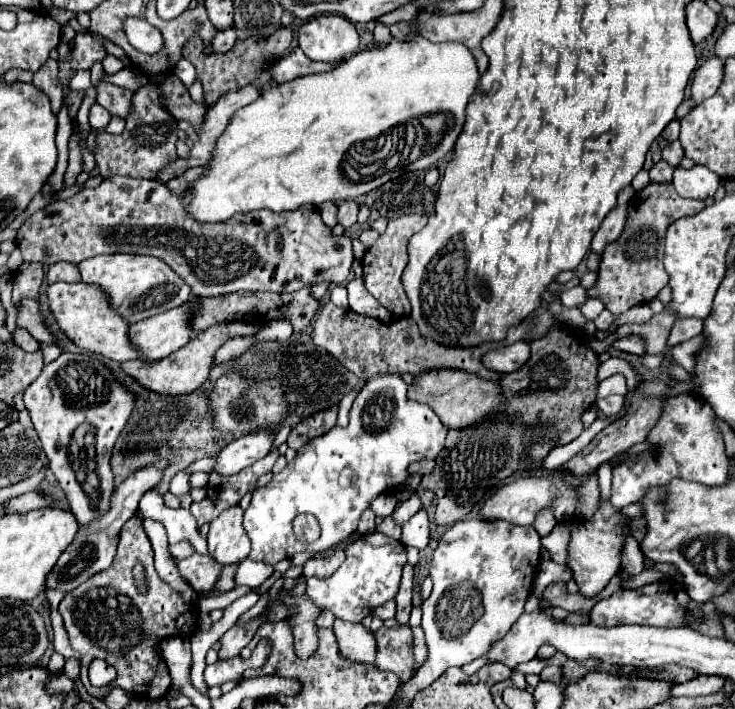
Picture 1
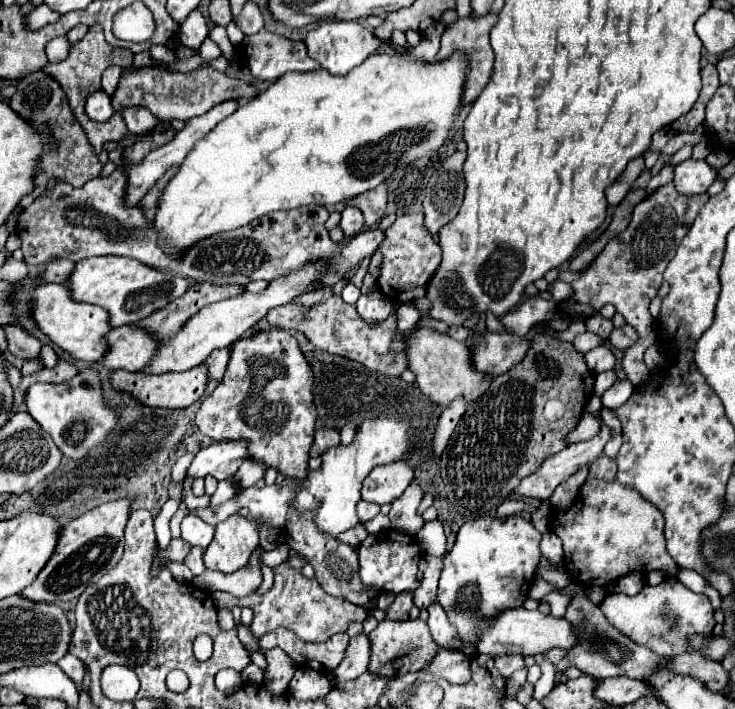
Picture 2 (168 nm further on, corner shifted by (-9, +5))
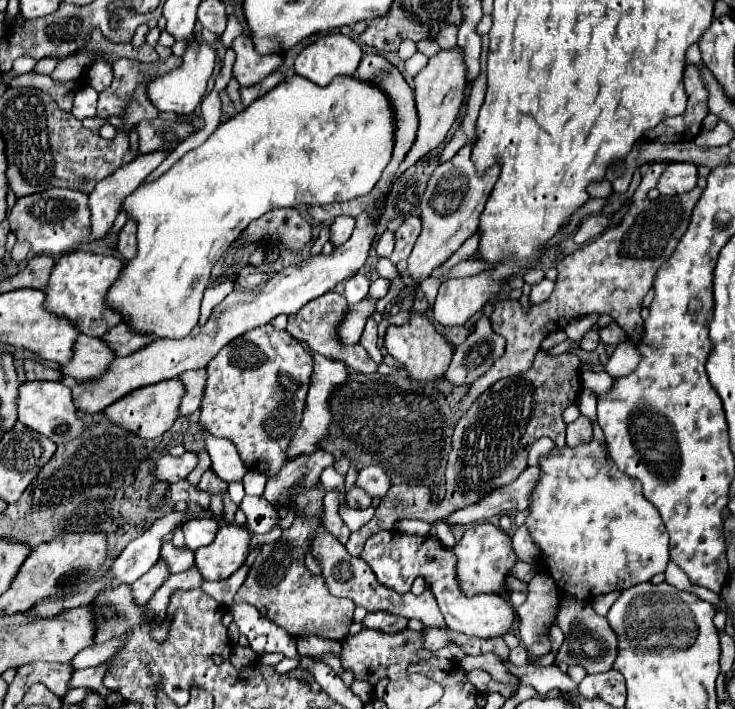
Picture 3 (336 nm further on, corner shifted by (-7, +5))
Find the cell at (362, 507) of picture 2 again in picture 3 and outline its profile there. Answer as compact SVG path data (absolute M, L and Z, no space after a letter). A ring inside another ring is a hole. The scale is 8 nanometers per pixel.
M354 486L352 492L346 492L346 504L350 508L368 508L372 504L372 498L368 492L364 492L362 488Z

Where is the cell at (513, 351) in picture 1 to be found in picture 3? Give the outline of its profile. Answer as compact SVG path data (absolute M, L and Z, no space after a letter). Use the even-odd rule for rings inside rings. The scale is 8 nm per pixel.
M482 316L476 322L474 332L460 346L456 346L452 362L444 376L452 386L472 384L502 354L504 354L504 338L498 336L492 330L490 320Z

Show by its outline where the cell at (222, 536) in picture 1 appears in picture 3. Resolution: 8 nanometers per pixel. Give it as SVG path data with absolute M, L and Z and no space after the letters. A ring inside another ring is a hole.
M236 524L220 526L214 542L194 552L194 566L204 580L226 580L248 556L248 530Z

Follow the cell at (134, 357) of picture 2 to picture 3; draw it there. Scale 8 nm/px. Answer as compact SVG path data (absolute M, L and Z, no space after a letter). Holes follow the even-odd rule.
M78 336L72 348L72 360L60 366L60 372L76 380L88 380L104 374L112 360L112 350L100 338Z

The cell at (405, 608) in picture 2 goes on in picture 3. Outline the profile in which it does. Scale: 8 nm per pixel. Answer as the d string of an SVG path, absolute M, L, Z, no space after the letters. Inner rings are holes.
M370 612L362 620L364 628L380 630L380 632L386 632L386 634L402 632L406 628L406 622L408 622L406 618L400 618L400 616L394 616L394 614L386 614L386 612Z

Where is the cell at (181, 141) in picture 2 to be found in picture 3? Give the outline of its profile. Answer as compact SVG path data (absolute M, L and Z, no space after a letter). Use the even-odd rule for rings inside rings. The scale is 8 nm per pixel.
M168 150L150 152L150 154L138 154L136 160L132 160L132 162L126 164L126 166L122 166L120 170L116 170L116 174L104 178L104 182L98 182L98 184L96 184L94 192L88 194L88 208L92 210L92 238L94 238L94 240L96 240L96 238L102 238L102 236L108 232L108 228L112 226L116 214L120 212L120 206L122 206L124 198L126 198L128 194L132 194L132 192L146 180L146 176L160 166L160 162L162 162L166 156L168 156Z

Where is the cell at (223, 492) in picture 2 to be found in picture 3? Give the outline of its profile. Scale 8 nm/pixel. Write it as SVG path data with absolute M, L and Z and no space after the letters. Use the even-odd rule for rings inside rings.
M198 426L198 432L200 432L200 436L206 444L206 450L210 454L212 470L224 482L240 482L244 478L244 474L248 472L248 468L240 460L236 446L226 438L216 438L216 436L208 434L208 430L202 430L202 426Z

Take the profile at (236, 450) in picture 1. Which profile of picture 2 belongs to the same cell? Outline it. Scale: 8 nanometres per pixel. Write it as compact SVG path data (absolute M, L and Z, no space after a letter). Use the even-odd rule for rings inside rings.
M246 440L238 442L216 442L202 448L188 468L188 476L214 476L216 480L226 480L236 474L242 460L246 460Z

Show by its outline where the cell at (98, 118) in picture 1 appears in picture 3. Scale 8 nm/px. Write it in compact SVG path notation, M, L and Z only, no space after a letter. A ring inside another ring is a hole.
M84 86L76 92L74 96L74 106L72 106L72 114L78 120L96 116L96 102L98 102L98 92L92 86Z

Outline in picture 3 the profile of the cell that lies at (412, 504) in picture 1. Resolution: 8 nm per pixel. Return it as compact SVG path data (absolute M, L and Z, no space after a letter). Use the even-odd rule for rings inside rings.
M438 522L438 524L434 524L434 532L438 534L438 538L448 546L448 548L452 548L452 546L456 546L456 538L454 538L454 534L452 534L452 530L442 522Z

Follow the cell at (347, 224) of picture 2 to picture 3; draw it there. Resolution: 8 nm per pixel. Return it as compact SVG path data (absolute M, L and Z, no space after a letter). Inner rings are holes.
M338 216L338 218L332 222L332 226L330 226L330 242L332 242L334 246L344 244L344 242L350 238L350 234L352 234L354 224L356 224L354 218Z

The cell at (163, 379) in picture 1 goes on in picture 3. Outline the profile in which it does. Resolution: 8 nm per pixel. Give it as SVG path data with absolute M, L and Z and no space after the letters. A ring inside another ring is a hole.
M172 378L168 382L160 382L154 386L144 386L128 396L120 398L112 406L105 409L106 418L114 422L114 426L120 426L122 430L128 430L130 434L136 434L142 440L152 440L162 436L166 430L172 428L174 420L178 418L178 406L184 396L184 386L178 378Z

